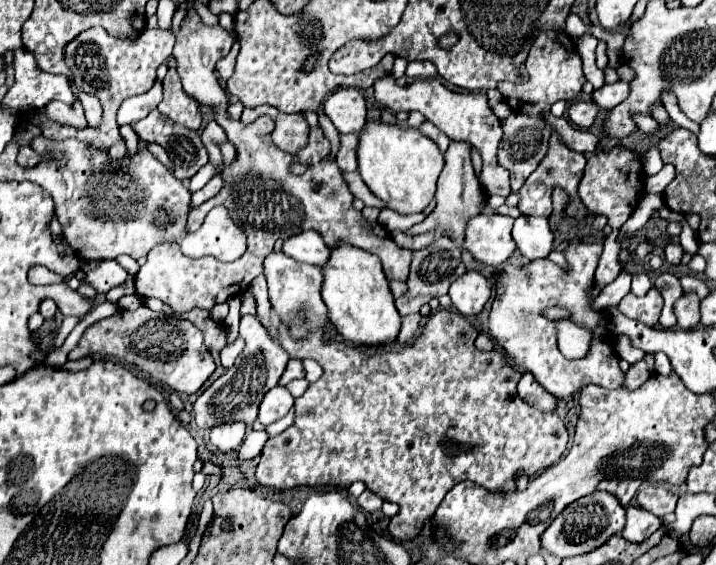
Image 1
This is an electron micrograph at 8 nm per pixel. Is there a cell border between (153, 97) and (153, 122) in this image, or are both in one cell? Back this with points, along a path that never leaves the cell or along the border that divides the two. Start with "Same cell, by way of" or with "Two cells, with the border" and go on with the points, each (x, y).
Two cells, with the border (131, 125), (136, 123), (136, 121), (140, 121), (140, 119), (144, 119), (150, 111), (156, 109)

